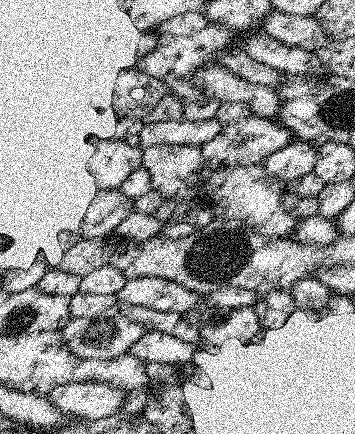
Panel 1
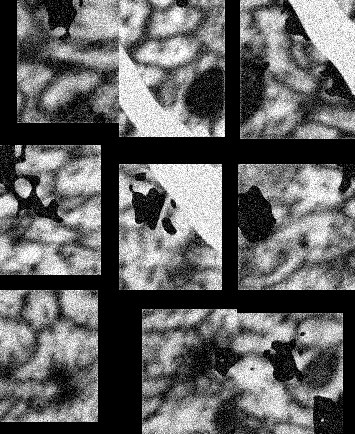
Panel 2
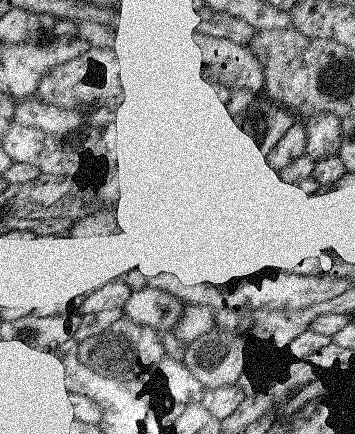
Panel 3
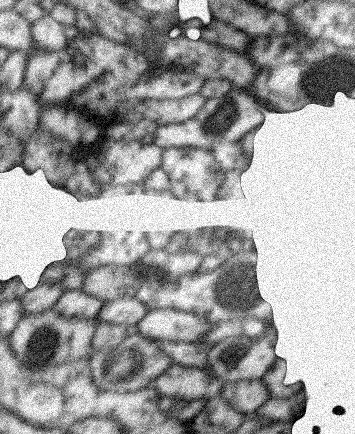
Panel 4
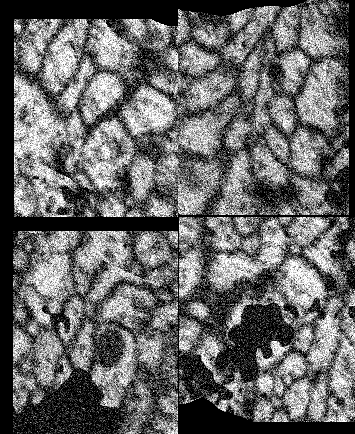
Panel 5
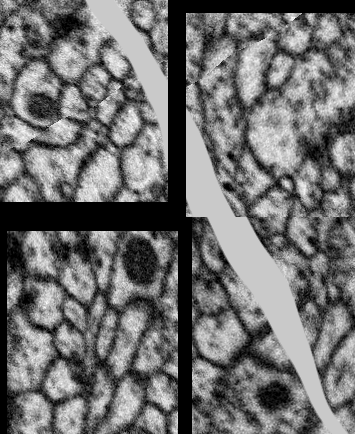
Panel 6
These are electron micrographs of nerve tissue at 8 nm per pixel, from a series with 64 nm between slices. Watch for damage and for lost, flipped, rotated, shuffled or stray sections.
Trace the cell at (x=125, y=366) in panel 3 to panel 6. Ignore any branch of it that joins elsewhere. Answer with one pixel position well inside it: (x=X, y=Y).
(x=33, y=101)

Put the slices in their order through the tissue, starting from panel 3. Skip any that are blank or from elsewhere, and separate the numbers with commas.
3, 4, 1, 2, 6, 5

